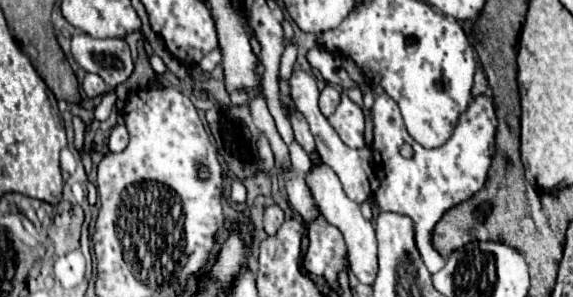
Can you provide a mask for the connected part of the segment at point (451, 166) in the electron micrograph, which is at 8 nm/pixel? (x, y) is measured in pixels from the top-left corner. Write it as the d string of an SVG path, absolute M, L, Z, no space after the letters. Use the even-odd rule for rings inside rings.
M381 94L375 98L373 104L373 150L379 152L379 160L373 158L375 176L379 178L381 186L375 192L375 200L381 210L401 210L401 214L409 214L415 222L415 238L417 248L421 250L421 258L431 274L445 266L445 258L433 248L431 232L441 216L457 206L459 202L469 200L475 192L479 192L485 184L487 170L491 166L491 156L495 152L495 130L497 118L493 114L493 98L489 94L475 96L461 114L459 124L453 136L447 140L445 146L427 150L417 144L405 130L399 106L389 98L389 94ZM407 142L413 146L413 158L403 158L399 154L399 146Z

